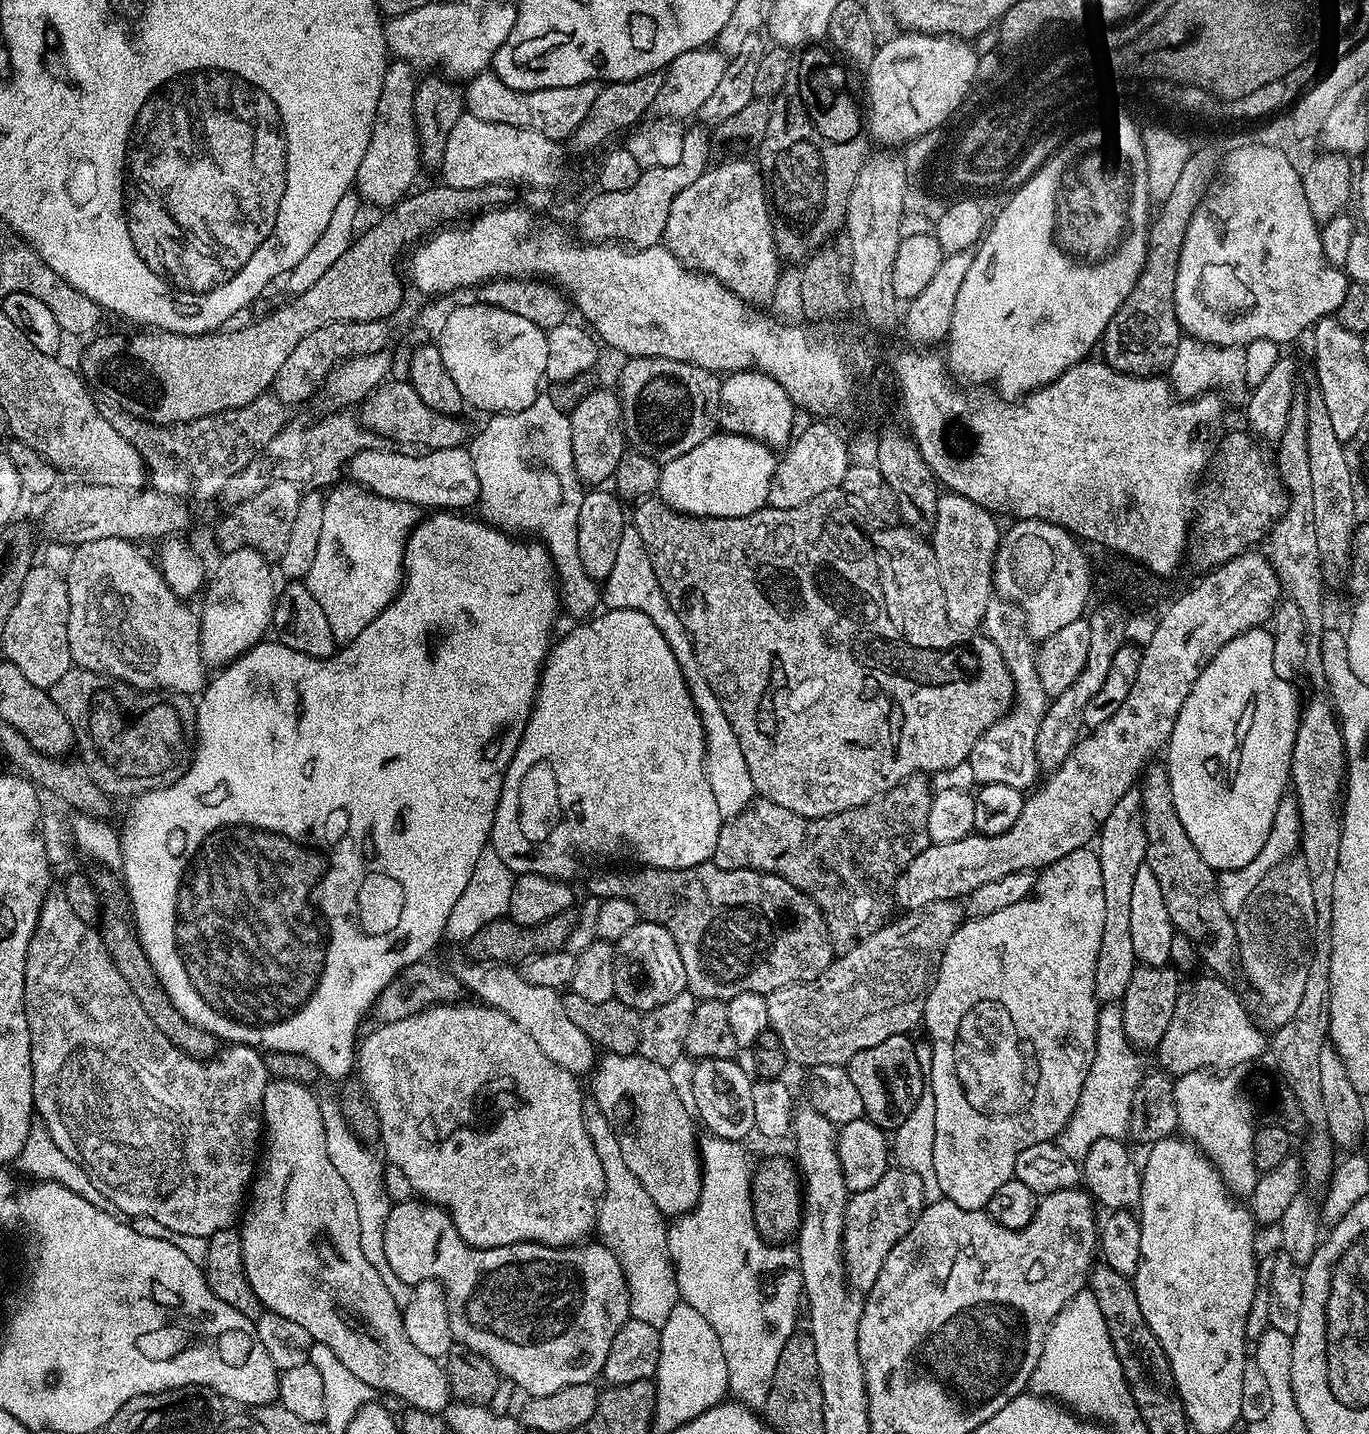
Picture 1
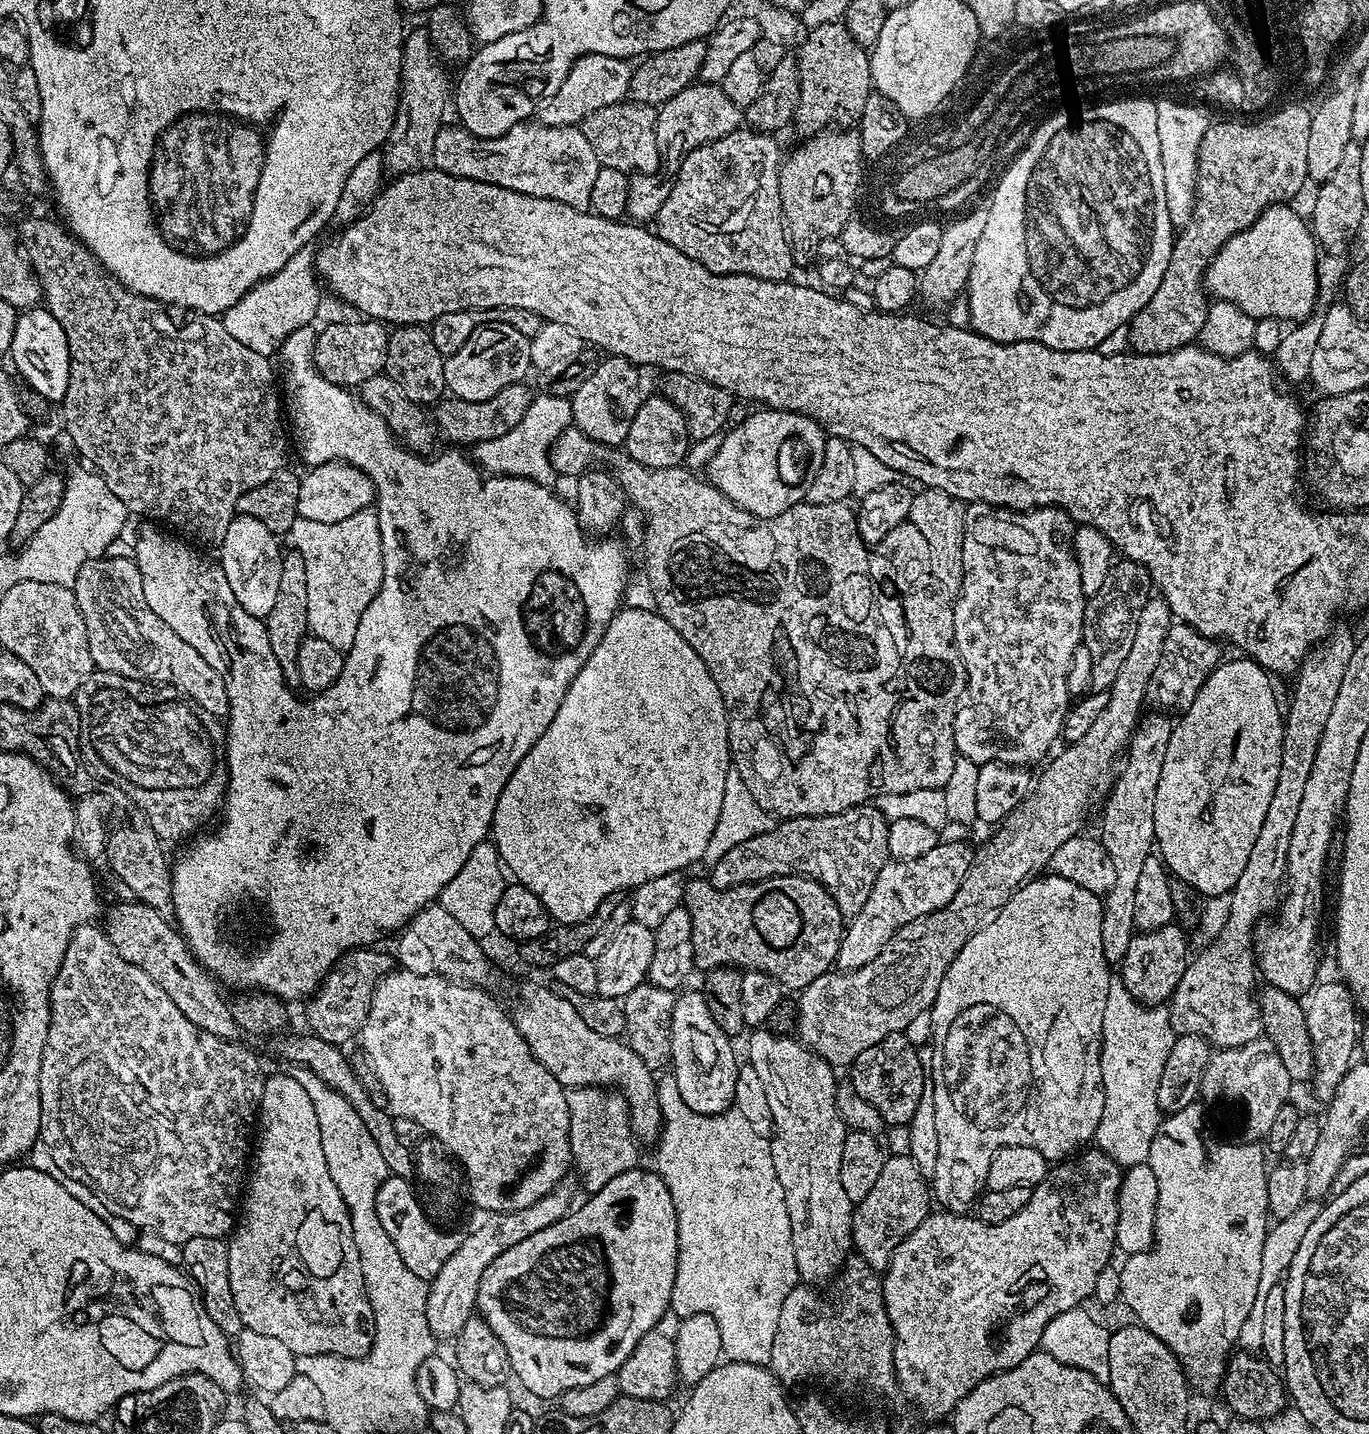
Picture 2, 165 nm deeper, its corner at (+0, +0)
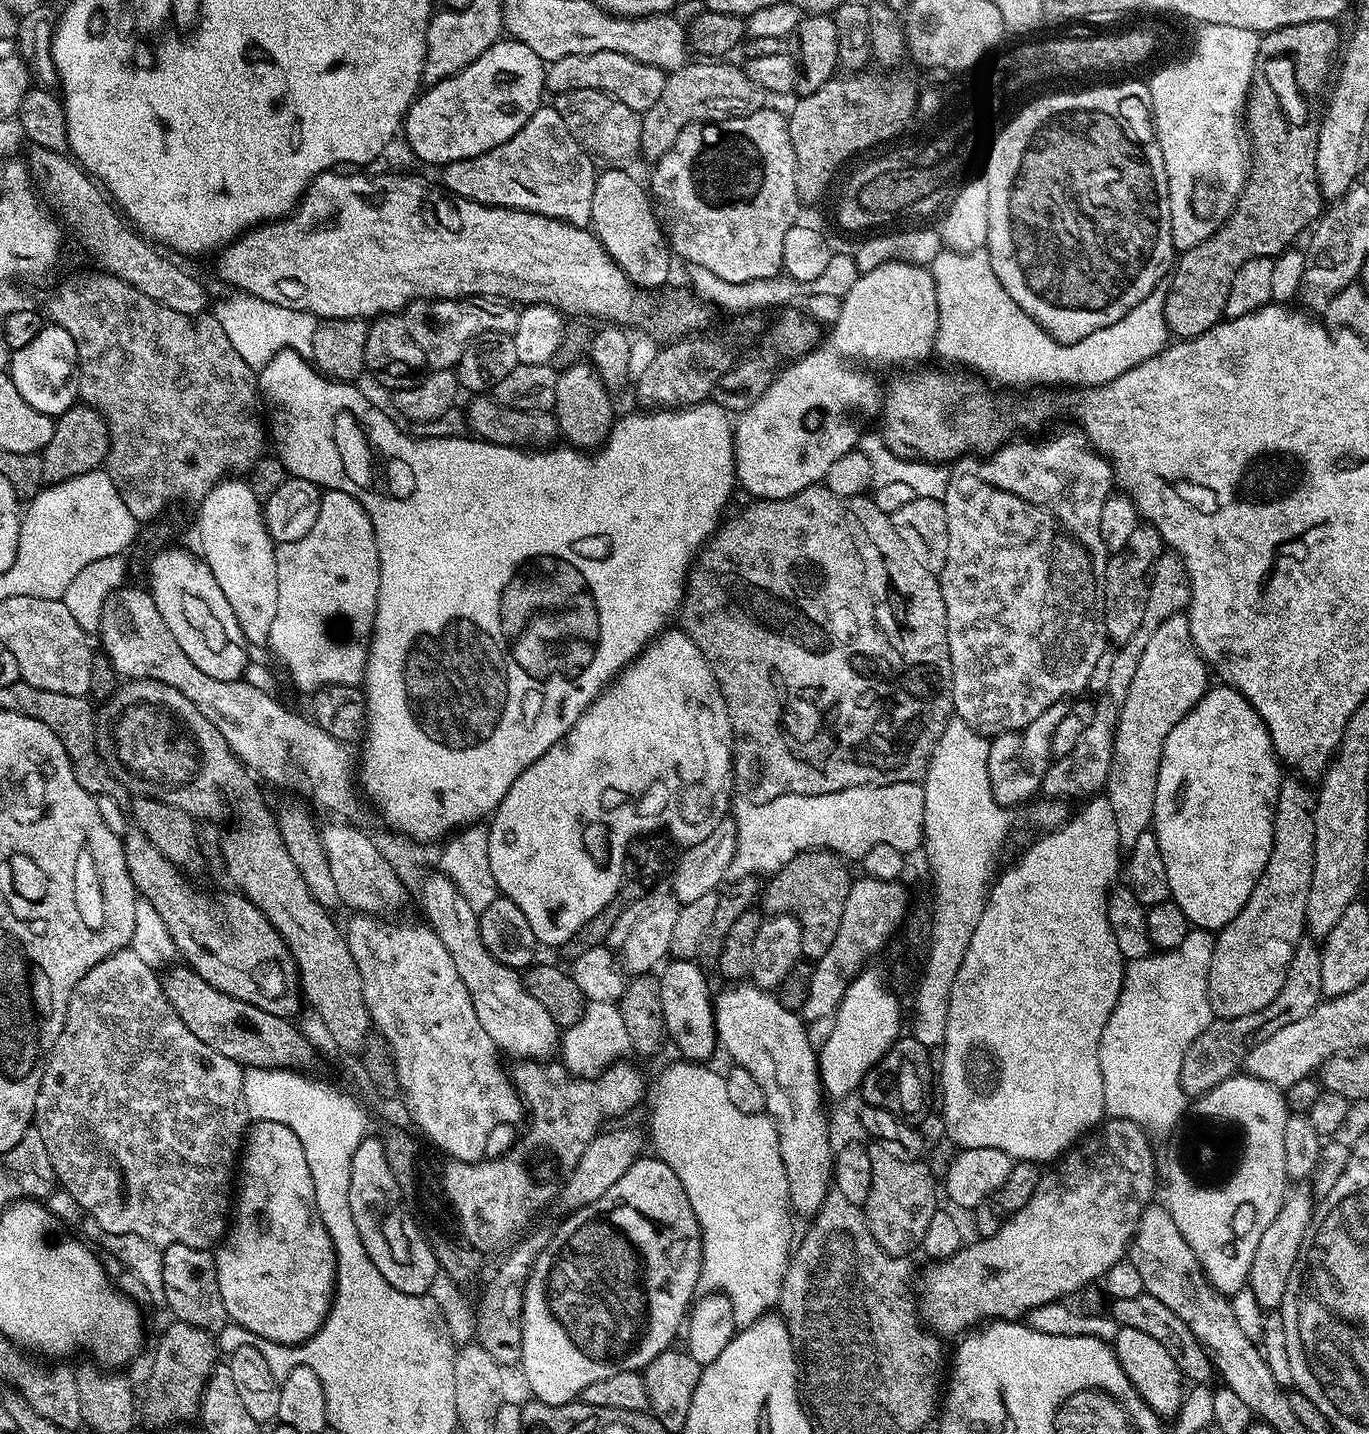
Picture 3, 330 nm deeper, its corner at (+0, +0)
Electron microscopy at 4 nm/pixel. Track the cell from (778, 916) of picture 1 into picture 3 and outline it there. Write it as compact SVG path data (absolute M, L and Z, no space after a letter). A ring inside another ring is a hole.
M809 850L790 858L786 866L771 873L769 880L772 881L762 888L763 911L773 916L789 915L799 922L802 953L812 962L830 950L830 942L834 942L834 934L838 934L838 926L842 923L842 909L846 907L846 894L850 894L853 881L843 863L847 864L831 850Z

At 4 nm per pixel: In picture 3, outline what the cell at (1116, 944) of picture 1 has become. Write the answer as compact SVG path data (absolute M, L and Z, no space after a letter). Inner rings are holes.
M1178 611L1158 630L1154 630L1153 637L1142 650L1142 658L1138 658L1138 670L1134 670L1134 682L1130 682L1130 690L1126 690L1126 698L1119 701L1119 716L1117 718L1115 740L1113 742L1112 765L1106 785L1106 795L1110 802L1110 810L1114 810L1114 823L1118 826L1118 838L1121 845L1131 846L1138 838L1138 834L1152 828L1154 814L1154 798L1158 786L1158 766L1162 758L1162 746L1166 742L1166 734L1182 722L1182 718L1210 687L1209 669L1204 663L1203 656L1196 651L1190 634L1190 622L1183 611Z

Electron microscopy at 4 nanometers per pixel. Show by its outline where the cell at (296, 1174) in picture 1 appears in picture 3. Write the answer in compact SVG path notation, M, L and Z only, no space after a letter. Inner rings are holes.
M258 1120L247 1129L246 1139L242 1144L242 1155L238 1160L238 1195L234 1200L234 1219L222 1243L215 1249L214 1255L218 1270L218 1290L222 1290L222 1302L226 1306L226 1314L231 1323L270 1344L305 1344L324 1325L324 1319L332 1308L332 1298L336 1294L336 1255L330 1234L316 1209L314 1178L310 1176L310 1165L306 1163L306 1150L302 1150L302 1142L298 1142L298 1134L294 1134L290 1126L282 1122Z

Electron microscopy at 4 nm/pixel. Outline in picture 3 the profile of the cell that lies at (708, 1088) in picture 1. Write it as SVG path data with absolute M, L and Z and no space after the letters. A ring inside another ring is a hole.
M669 959L659 973L660 993L662 994L662 1014L664 1015L664 1030L669 1041L676 1043L679 1054L685 1061L708 1062L712 1055L718 1052L716 1038L716 1014L714 1011L713 993L708 993L708 980L704 977L705 969L696 960Z

